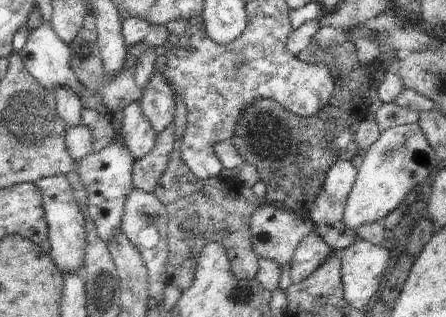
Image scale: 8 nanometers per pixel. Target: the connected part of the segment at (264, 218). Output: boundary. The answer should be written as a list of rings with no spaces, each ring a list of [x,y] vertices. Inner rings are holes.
[[[260,206],[251,216],[251,230],[253,233],[253,250],[260,259],[272,259],[279,264],[280,268],[288,265],[295,254],[296,247],[300,244],[302,237],[314,231],[313,222],[310,218],[301,219],[294,213],[283,211],[275,206]]]

